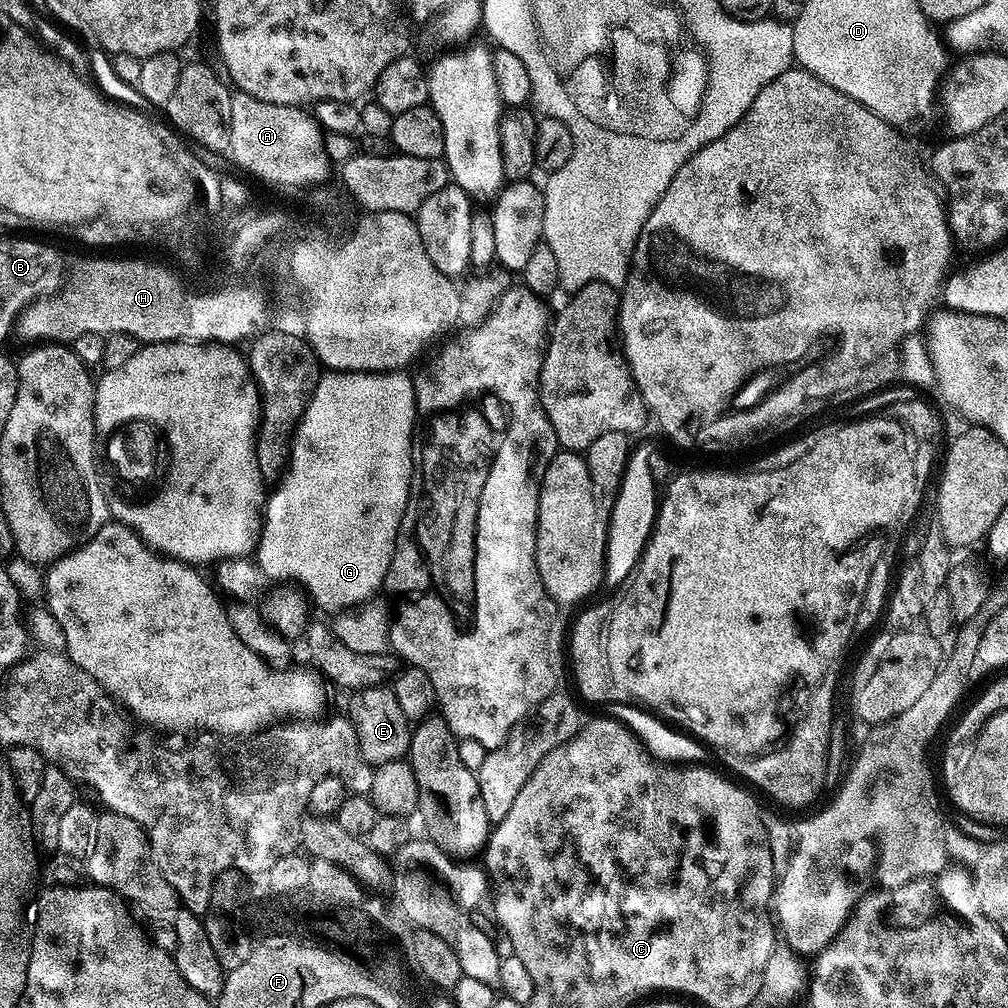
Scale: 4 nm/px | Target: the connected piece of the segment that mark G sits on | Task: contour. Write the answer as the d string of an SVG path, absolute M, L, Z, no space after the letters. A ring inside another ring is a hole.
M404 370L389 371L329 371L321 375L312 399L308 402L308 409L300 419L296 434L292 438L292 455L288 458L288 467L284 469L276 488L271 489L264 505L264 515L260 525L260 543L254 549L254 560L259 571L277 580L296 576L307 590L311 601L320 608L325 608L328 614L337 610L349 608L354 604L363 603L375 597L376 591L381 591L384 577L388 575L388 567L392 561L392 551L396 545L396 535L402 522L402 514L406 510L408 491L412 481L412 434L416 422L416 399L412 389L413 377Z

